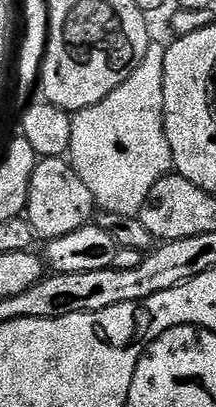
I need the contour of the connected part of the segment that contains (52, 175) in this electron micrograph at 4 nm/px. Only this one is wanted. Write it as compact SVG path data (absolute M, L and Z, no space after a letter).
M66 157L36 161L33 180L29 184L25 217L40 239L50 240L75 232L90 223L96 214L97 207L93 200L93 192L85 188L85 180L77 176L77 172Z

